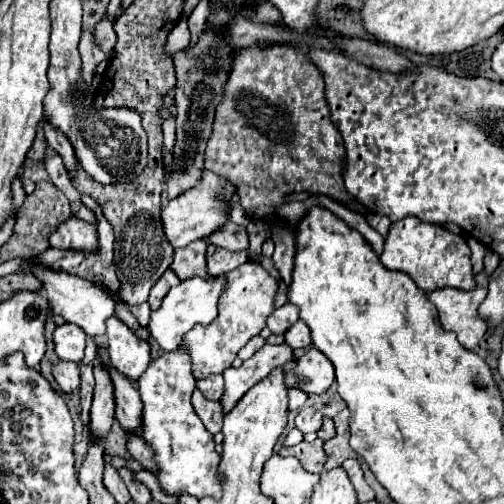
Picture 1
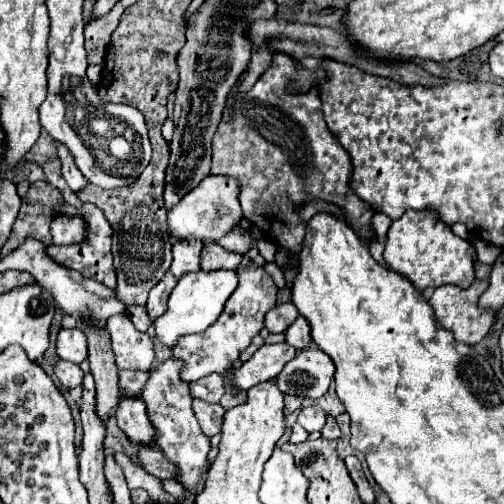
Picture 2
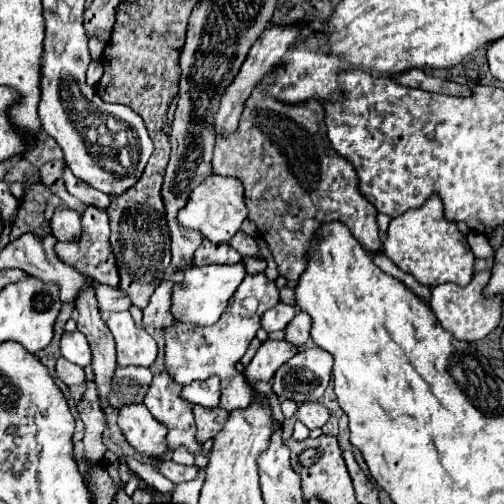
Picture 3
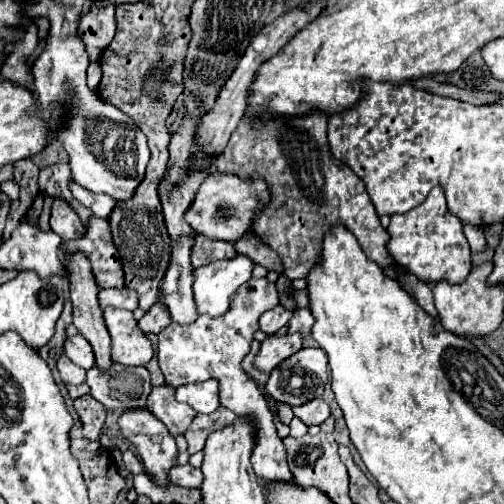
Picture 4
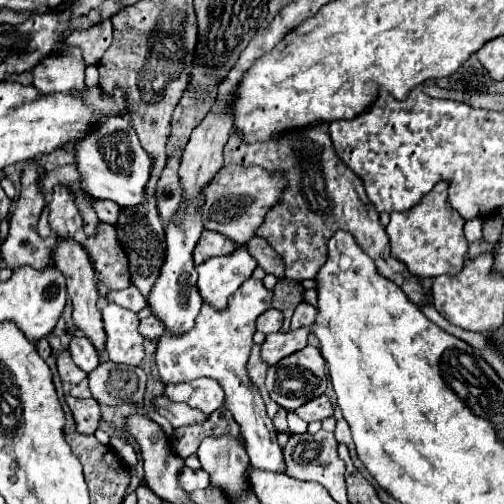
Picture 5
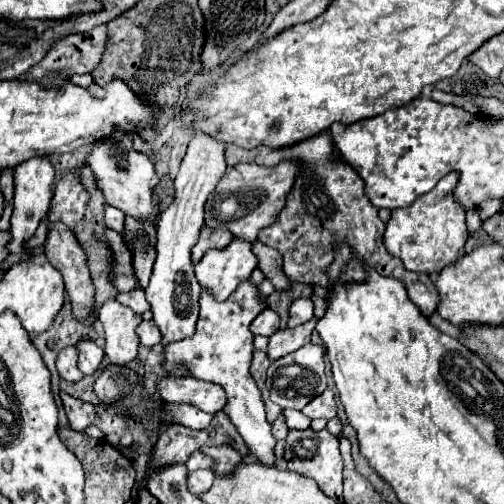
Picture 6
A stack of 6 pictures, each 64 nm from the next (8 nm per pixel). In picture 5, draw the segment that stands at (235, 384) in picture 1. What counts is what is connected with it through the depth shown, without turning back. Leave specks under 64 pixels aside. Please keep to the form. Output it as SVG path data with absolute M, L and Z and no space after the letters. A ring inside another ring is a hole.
M298 328L298 330L290 330L290 332L268 334L266 342L262 344L264 362L268 362L272 366L278 360L304 348L308 344L308 334L310 334L310 328Z

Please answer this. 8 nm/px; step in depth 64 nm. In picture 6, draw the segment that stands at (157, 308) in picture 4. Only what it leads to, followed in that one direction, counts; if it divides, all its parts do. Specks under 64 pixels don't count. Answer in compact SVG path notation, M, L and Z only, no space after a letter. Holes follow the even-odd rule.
M150 320L150 322L142 322L138 328L138 338L140 338L140 344L144 346L154 346L154 344L160 344L160 330L156 328L156 324Z

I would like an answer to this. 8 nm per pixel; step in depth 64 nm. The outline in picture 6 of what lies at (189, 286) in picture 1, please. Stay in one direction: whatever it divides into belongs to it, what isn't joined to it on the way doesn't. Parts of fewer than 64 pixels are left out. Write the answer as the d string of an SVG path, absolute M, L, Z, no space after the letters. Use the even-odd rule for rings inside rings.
M234 238L222 250L208 250L196 264L198 282L210 290L216 300L226 300L258 266L252 242Z

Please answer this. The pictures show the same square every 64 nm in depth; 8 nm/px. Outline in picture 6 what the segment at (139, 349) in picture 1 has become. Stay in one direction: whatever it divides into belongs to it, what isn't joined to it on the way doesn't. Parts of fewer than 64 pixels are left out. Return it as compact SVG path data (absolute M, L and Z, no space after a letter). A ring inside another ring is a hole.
M106 300L98 310L98 320L104 332L104 352L114 364L128 364L138 356L136 326L142 316L124 308L118 300Z

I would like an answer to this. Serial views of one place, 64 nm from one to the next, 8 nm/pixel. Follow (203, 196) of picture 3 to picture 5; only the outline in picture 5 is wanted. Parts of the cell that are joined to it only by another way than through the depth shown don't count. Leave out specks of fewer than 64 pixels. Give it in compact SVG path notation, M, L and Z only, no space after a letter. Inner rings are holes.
M226 166L222 168L210 186L204 190L206 202L200 208L204 228L212 232L220 232L234 240L236 244L246 244L254 234L256 228L264 222L264 216L278 204L288 180L282 172L268 172L260 166Z

